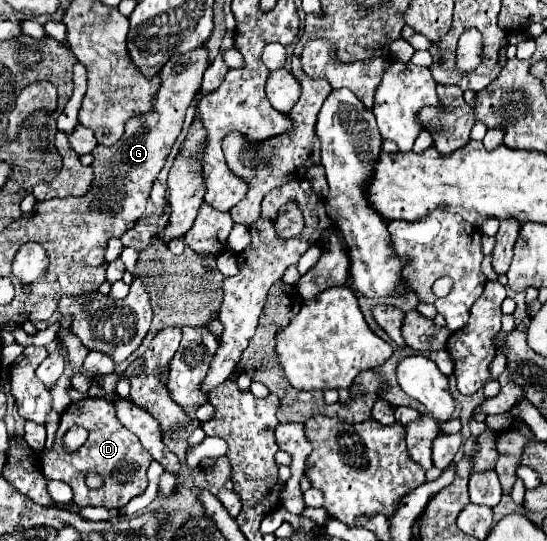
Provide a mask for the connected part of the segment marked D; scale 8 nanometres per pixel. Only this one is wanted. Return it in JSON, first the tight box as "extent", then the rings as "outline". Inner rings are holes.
{"extent":[40,398,152,508],"outline":[[[84,398],[80,402],[72,402],[64,414],[62,422],[56,432],[56,440],[52,450],[40,452],[42,460],[42,472],[48,480],[62,480],[66,482],[74,492],[74,502],[80,506],[104,506],[104,508],[124,508],[134,496],[142,494],[148,486],[146,470],[152,462],[152,456],[140,446],[138,438],[116,418],[116,408],[106,398]],[[72,426],[84,426],[90,436],[86,444],[74,452],[68,454],[62,448],[62,436]],[[88,470],[96,470],[104,476],[104,486],[98,490],[90,490],[84,484],[84,476]]]}

